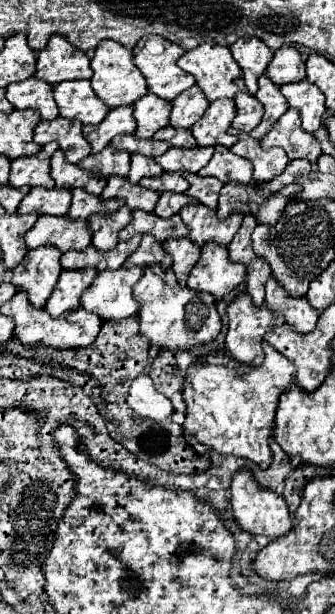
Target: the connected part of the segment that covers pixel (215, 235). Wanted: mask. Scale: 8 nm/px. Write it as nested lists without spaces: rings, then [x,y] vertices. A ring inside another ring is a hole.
[[[189,204],[183,208],[181,218],[189,228],[189,238],[199,246],[203,246],[207,240],[215,240],[217,244],[227,246],[243,222],[243,216],[239,214],[229,216],[227,220],[219,220],[215,210],[207,208],[205,204]]]

